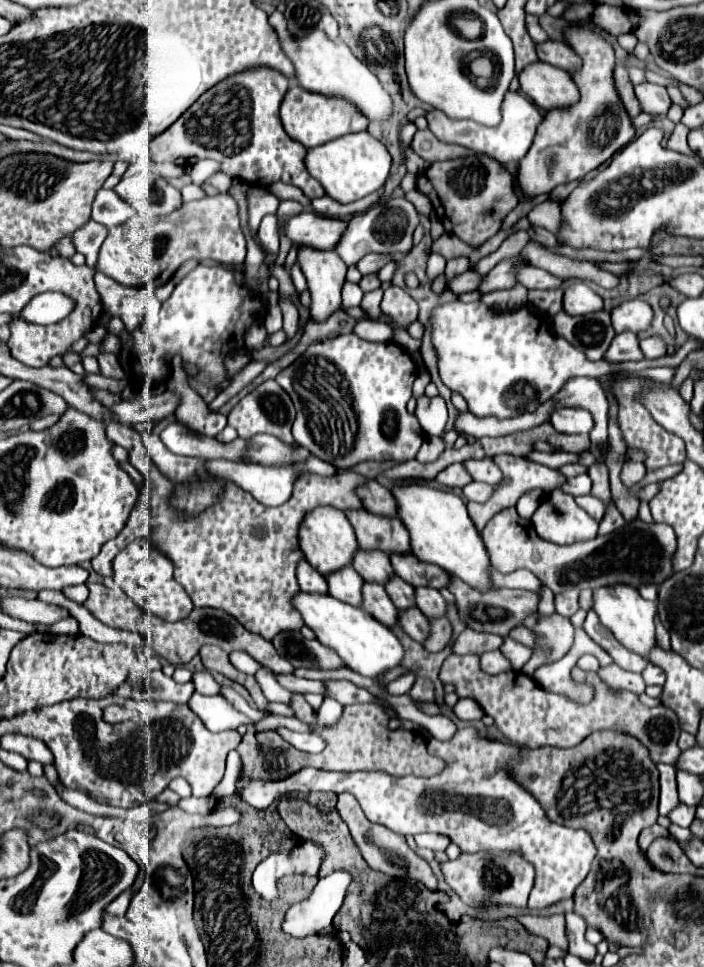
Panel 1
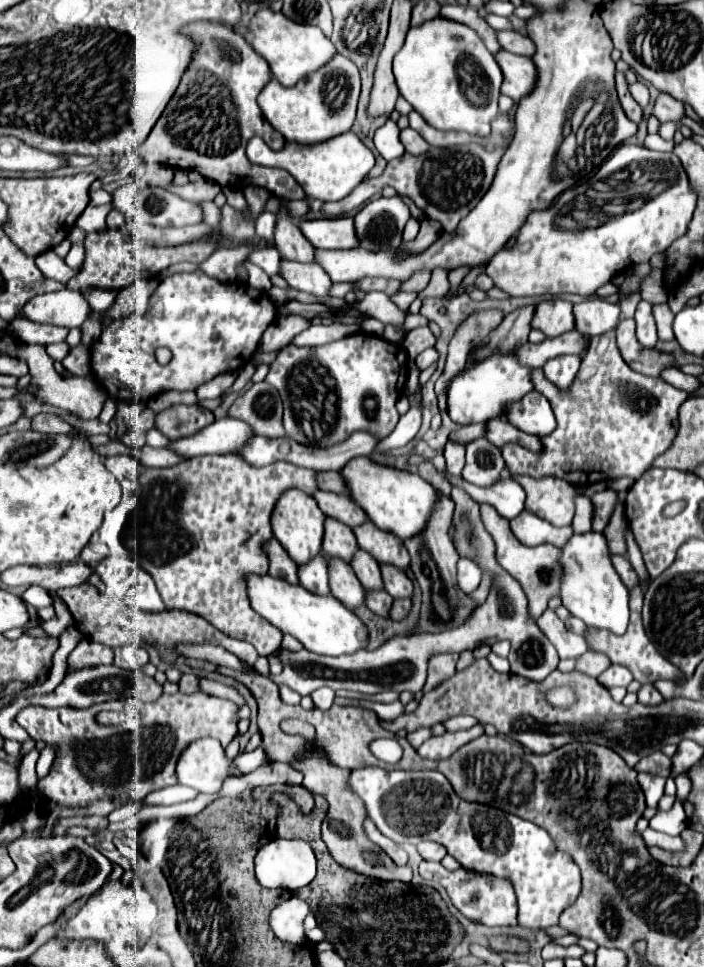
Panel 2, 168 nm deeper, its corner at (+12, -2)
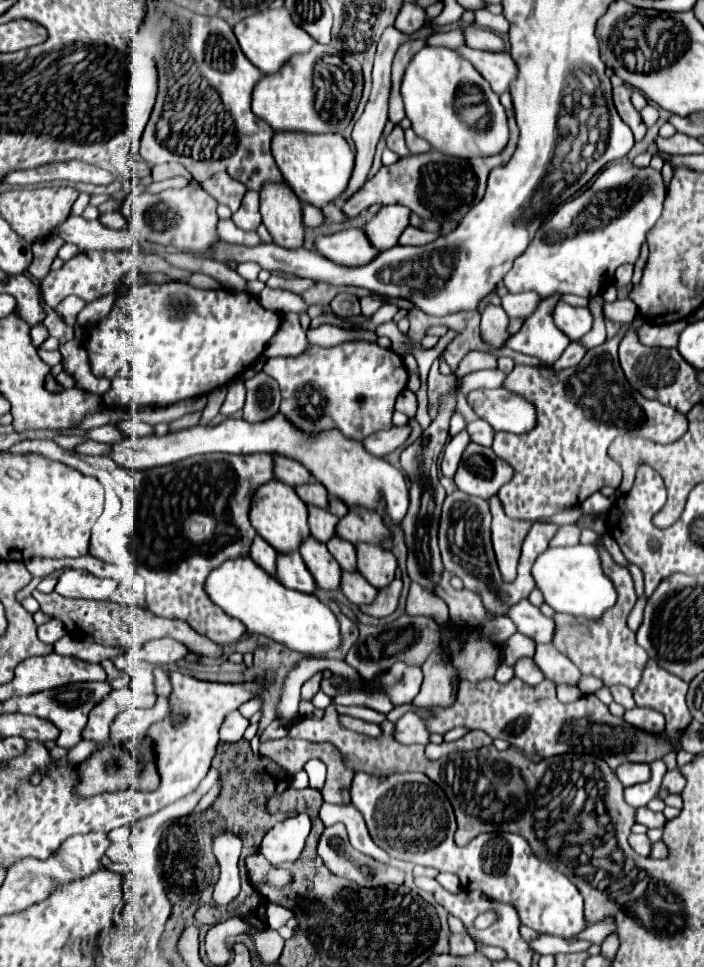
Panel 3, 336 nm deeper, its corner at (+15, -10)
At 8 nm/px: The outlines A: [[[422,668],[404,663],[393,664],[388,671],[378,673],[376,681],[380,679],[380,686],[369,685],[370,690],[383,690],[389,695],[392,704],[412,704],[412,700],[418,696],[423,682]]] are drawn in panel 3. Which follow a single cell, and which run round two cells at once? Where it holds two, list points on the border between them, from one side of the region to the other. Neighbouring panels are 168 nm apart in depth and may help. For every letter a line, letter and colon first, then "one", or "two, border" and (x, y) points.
A: one

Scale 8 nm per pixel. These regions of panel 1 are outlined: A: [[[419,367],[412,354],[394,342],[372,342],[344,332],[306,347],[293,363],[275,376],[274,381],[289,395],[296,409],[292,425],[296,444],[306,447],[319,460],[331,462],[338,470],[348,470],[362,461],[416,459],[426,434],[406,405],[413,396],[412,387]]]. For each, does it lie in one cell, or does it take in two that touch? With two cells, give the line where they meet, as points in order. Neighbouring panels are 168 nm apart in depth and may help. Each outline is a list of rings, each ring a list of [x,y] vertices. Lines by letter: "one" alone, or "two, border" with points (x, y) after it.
A: one

